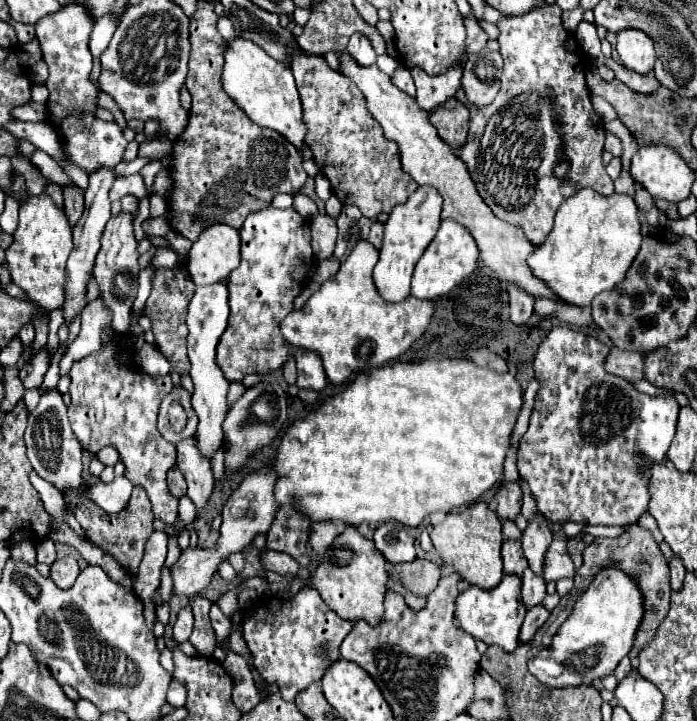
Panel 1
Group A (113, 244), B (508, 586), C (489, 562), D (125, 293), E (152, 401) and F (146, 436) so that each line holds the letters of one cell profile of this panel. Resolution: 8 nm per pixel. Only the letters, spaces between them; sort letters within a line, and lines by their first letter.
A D
B
C
E F

